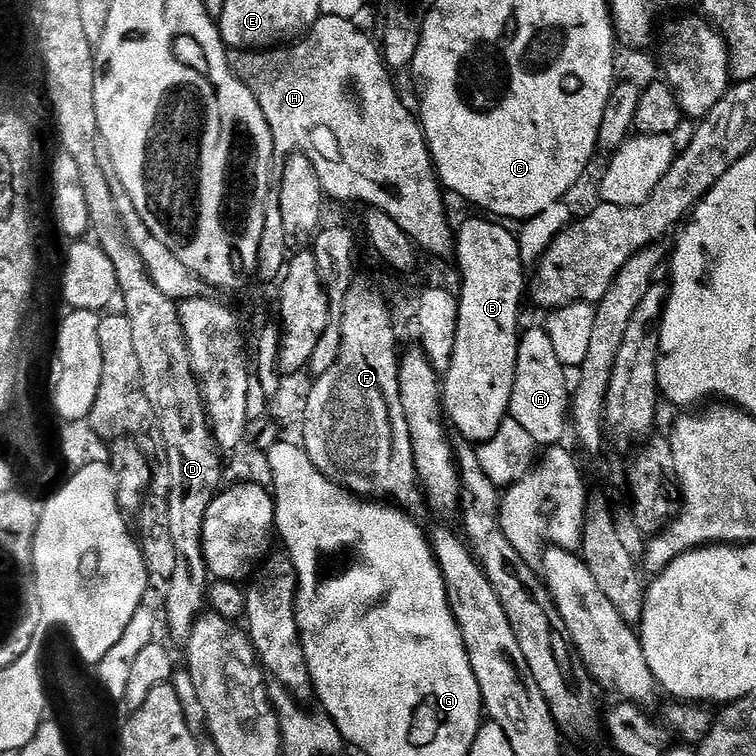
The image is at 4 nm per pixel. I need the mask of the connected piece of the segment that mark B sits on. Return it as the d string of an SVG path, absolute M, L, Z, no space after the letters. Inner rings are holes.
M468 220L455 233L454 260L460 263L460 292L456 305L458 319L453 354L448 371L442 376L442 403L447 419L453 429L456 427L460 431L459 435L463 439L475 446L492 440L494 434L498 434L502 422L509 419L515 363L518 362L522 333L522 325L519 324L520 299L526 296L526 264L520 254L520 241L503 228L503 223L488 220Z

